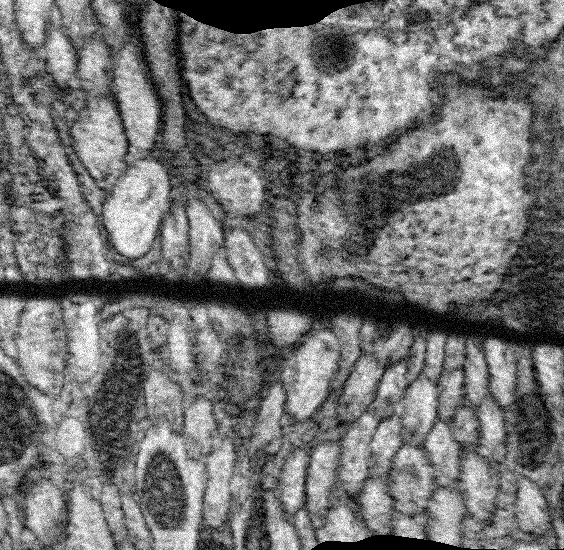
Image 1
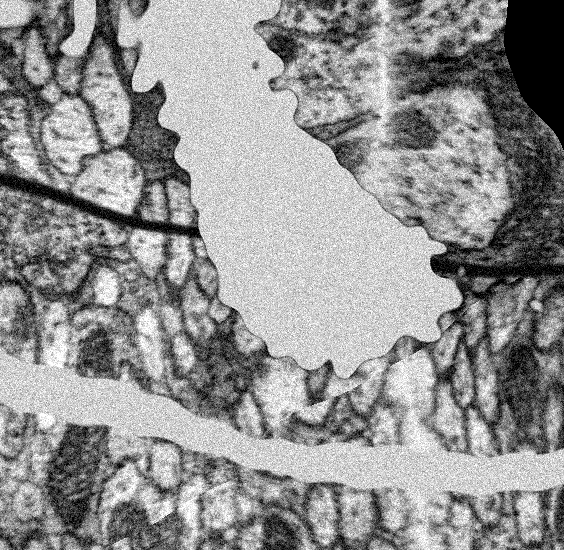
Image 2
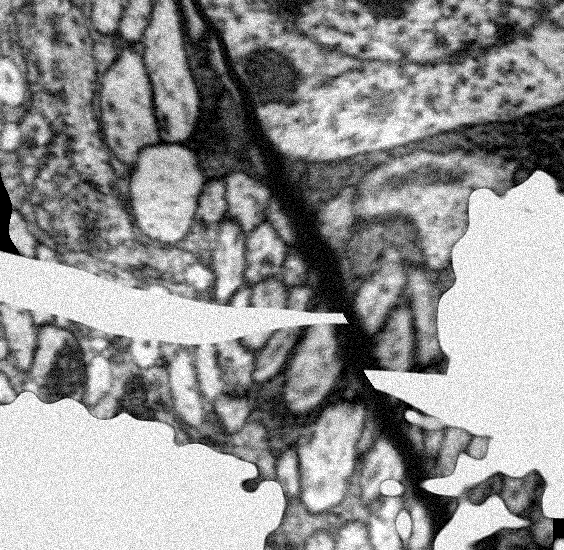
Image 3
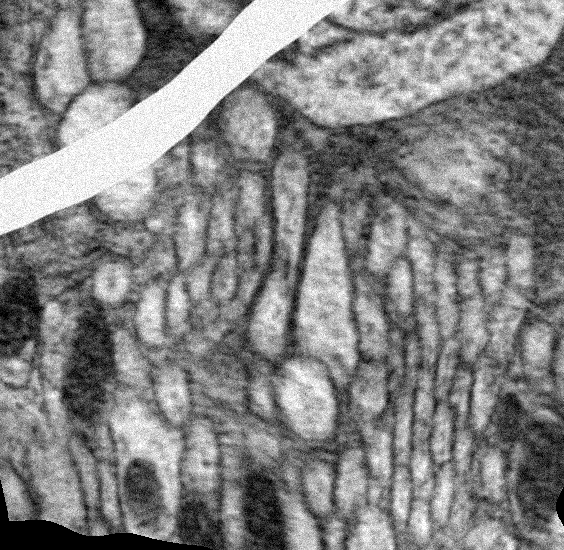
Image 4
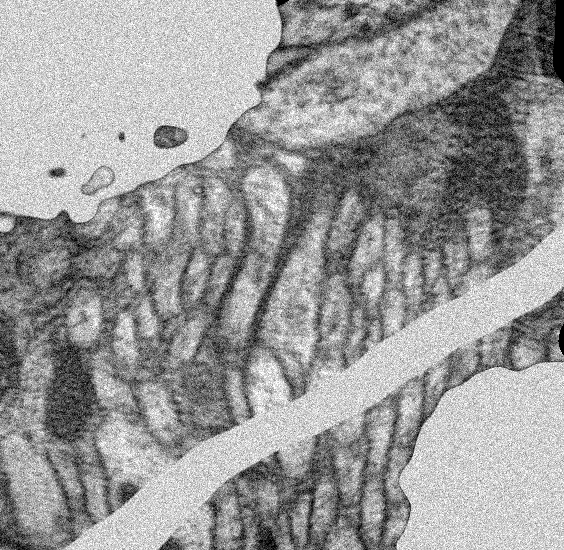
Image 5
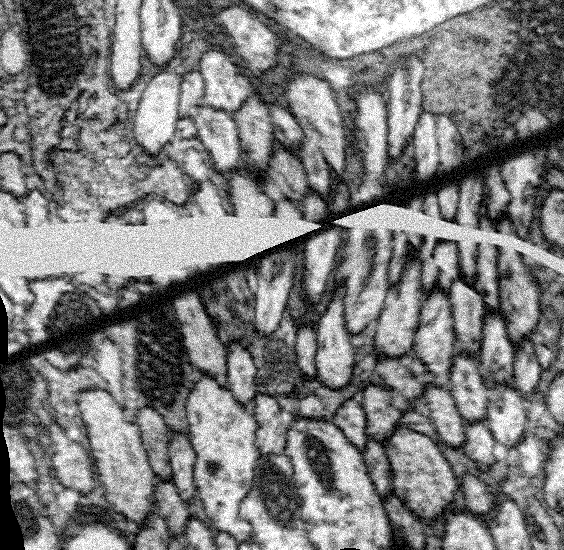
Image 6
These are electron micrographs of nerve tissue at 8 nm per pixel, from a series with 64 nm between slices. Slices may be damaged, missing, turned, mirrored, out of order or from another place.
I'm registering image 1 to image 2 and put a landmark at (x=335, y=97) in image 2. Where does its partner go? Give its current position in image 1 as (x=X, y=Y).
(x=379, y=109)

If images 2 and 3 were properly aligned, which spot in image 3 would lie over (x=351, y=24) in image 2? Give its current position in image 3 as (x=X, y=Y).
(x=418, y=53)

